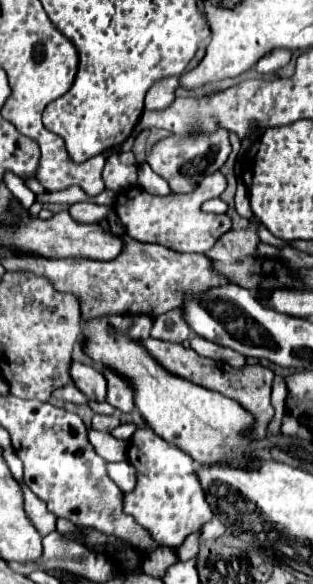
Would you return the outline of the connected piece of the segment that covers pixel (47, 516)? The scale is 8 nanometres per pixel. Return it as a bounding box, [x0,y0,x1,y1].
[19,483,55,537]

